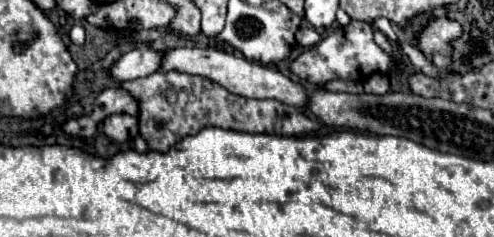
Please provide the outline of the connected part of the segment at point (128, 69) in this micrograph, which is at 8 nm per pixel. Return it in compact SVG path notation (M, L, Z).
M136 47L136 49L124 53L112 65L112 79L114 81L132 81L138 77L146 77L150 73L156 73L162 67L164 55L166 55L166 51L156 51L150 47Z

